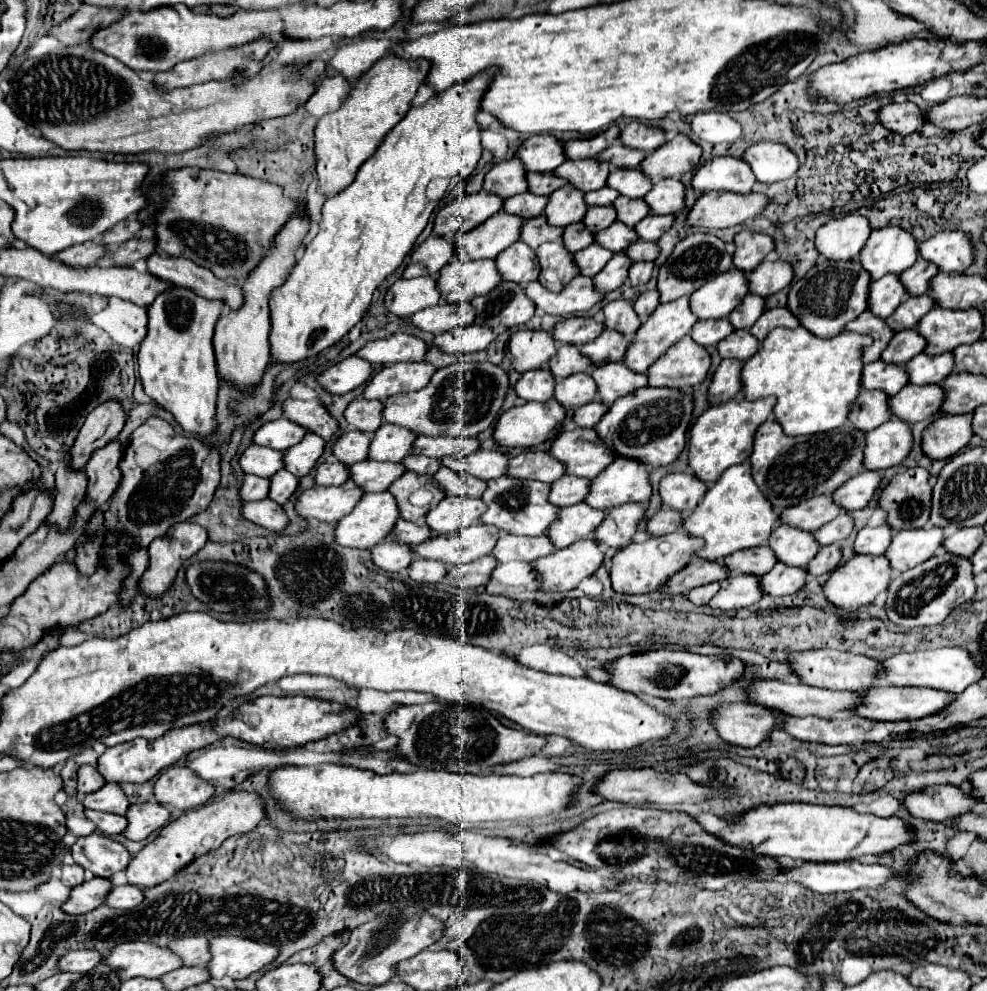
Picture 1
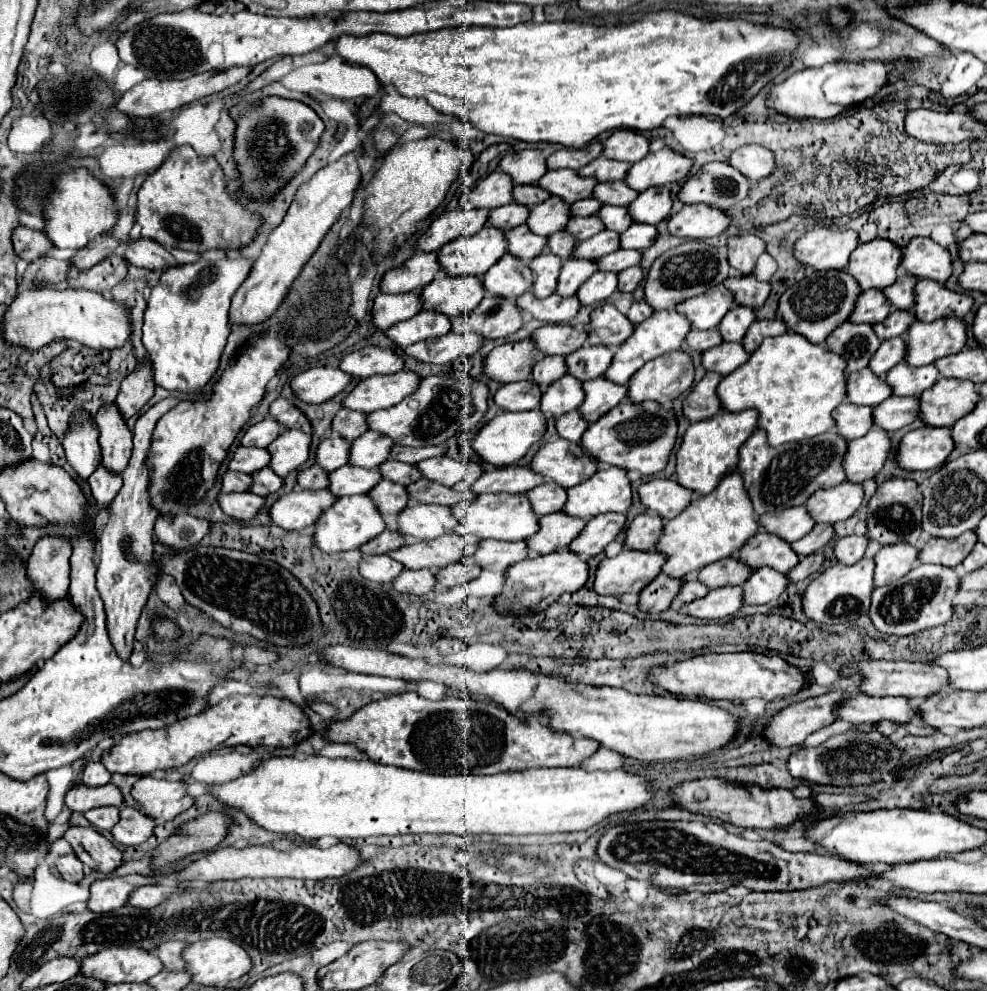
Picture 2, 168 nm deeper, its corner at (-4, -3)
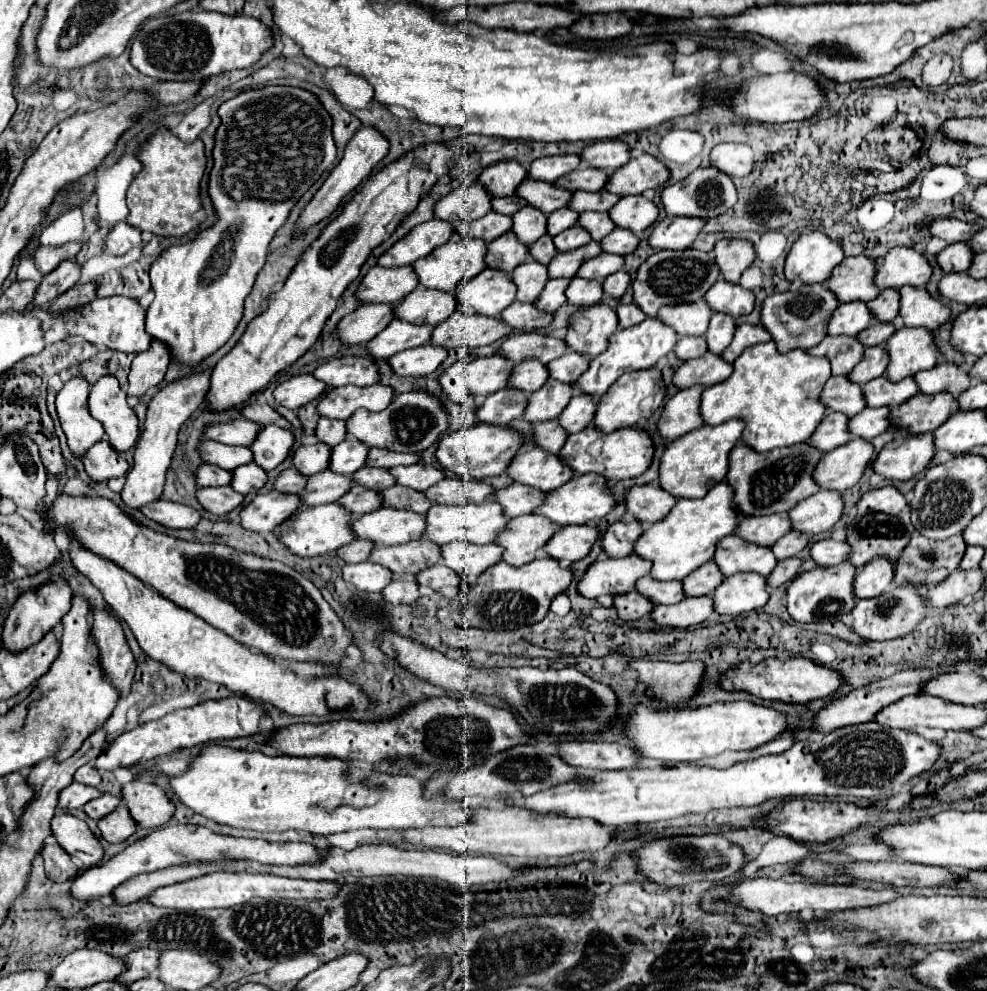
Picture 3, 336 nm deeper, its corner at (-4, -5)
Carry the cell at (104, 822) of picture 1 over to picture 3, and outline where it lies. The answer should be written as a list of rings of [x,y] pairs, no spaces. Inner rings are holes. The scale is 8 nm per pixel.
[[[102,793],[98,799],[92,799],[92,803],[84,805],[82,809],[84,809],[84,813],[86,813],[88,817],[100,819],[100,817],[112,813],[118,805],[120,805],[120,797],[114,797],[114,795],[110,795],[110,793]]]

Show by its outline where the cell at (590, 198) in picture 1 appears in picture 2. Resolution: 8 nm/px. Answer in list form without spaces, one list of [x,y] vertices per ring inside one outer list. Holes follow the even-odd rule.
[[[588,197],[588,199],[582,199],[582,201],[572,203],[570,209],[572,209],[572,215],[586,217],[586,215],[596,215],[600,211],[600,207],[602,207],[600,201],[596,201],[594,197]]]

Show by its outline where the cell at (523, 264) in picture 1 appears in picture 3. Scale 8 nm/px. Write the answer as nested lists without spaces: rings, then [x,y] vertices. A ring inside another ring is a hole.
[[[484,269],[472,279],[462,281],[456,291],[458,309],[472,309],[486,317],[498,317],[516,297],[516,285],[498,269]]]

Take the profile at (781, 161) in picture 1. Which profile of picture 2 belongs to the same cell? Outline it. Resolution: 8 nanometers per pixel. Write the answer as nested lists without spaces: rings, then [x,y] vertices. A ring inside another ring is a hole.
[[[744,145],[730,155],[730,165],[750,181],[758,181],[776,171],[776,157],[762,145]]]

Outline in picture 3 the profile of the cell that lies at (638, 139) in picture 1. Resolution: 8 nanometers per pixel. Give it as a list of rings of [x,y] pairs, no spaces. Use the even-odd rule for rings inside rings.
[[[596,141],[580,153],[580,159],[588,167],[602,169],[610,175],[616,171],[616,167],[622,167],[630,161],[630,153],[624,141]]]

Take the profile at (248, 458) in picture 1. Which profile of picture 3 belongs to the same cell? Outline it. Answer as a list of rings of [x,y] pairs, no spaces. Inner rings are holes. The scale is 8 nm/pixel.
[[[200,441],[198,451],[202,461],[218,465],[226,471],[234,471],[244,463],[252,463],[252,451],[248,447],[232,447],[218,441]]]

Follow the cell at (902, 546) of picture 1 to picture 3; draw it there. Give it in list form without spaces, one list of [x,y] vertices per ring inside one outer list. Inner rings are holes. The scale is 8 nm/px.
[[[878,557],[872,559],[872,563],[866,563],[866,567],[862,567],[856,573],[856,583],[854,583],[854,591],[856,591],[856,599],[872,599],[876,595],[880,595],[882,591],[886,591],[892,583],[894,577],[894,563]]]

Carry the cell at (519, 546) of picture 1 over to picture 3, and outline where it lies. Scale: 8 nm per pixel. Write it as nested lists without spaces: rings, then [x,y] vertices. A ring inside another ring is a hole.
[[[446,543],[440,545],[442,565],[456,571],[464,581],[470,577],[478,577],[490,565],[502,559],[502,547],[490,545],[472,545],[472,543]]]

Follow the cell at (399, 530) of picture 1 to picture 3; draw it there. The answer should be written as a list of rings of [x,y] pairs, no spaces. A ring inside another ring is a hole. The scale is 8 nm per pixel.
[[[356,539],[344,547],[340,547],[340,551],[336,551],[336,557],[340,557],[346,563],[362,563],[370,557],[374,543],[368,543],[364,539]]]

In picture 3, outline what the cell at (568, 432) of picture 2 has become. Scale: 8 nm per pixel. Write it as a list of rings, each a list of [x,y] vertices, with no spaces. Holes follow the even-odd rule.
[[[544,421],[544,423],[534,425],[534,443],[540,449],[550,451],[554,455],[560,451],[566,437],[568,437],[568,433],[556,421]]]

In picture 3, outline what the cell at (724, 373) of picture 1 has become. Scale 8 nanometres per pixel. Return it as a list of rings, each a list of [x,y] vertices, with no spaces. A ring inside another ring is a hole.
[[[690,387],[684,391],[678,391],[664,407],[656,427],[658,433],[666,439],[678,439],[684,433],[690,433],[692,429],[702,427],[702,417],[698,413],[700,407],[700,395],[702,395],[702,387]]]

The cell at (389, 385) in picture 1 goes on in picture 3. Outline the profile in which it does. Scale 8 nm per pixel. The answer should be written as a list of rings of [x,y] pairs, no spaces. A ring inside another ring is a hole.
[[[370,385],[370,387],[338,387],[328,389],[326,395],[318,401],[316,411],[326,419],[342,419],[346,421],[356,409],[364,407],[368,411],[382,411],[392,401],[392,389],[386,385]]]

